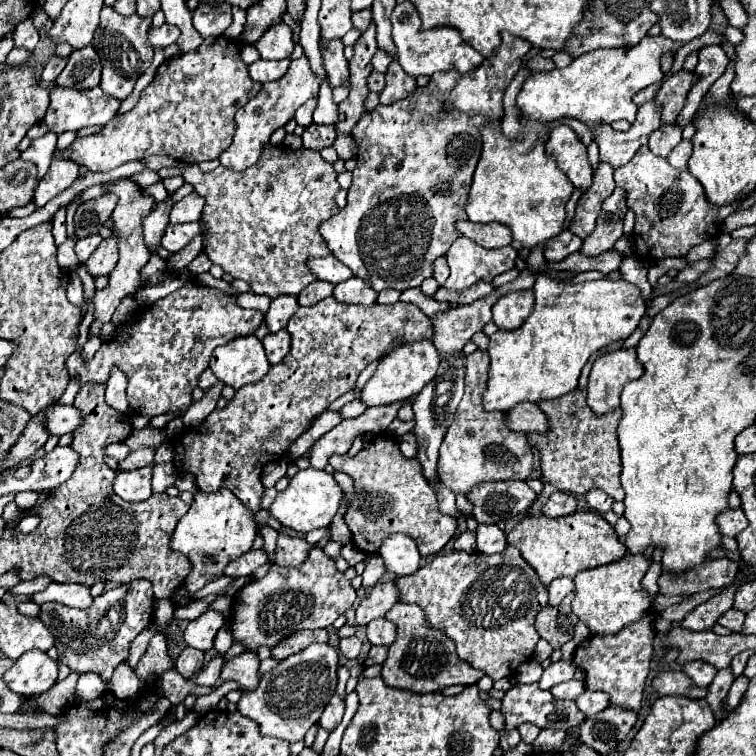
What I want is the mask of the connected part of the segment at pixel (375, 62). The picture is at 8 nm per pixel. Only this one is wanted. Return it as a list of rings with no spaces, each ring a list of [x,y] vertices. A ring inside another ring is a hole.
[[[378,49],[376,55],[372,57],[372,67],[374,67],[376,71],[380,71],[380,73],[386,73],[390,61],[392,61],[392,57],[388,57],[388,53],[382,53],[382,49]]]

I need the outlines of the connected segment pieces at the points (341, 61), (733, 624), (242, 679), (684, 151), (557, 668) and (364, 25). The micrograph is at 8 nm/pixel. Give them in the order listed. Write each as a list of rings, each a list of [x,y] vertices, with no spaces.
[[[320,37],[320,51],[322,51],[322,65],[328,73],[328,85],[334,89],[348,79],[348,61],[344,59],[344,45],[342,39],[324,41]]]
[[[730,609],[730,611],[726,611],[720,619],[718,619],[718,623],[720,625],[724,625],[724,627],[728,627],[730,631],[740,631],[742,629],[742,625],[744,625],[744,613],[742,611],[738,611],[738,609]]]
[[[240,653],[236,657],[232,657],[230,661],[224,663],[222,671],[220,671],[220,679],[222,681],[236,681],[244,691],[252,691],[256,689],[260,677],[258,677],[258,665],[260,665],[260,659],[256,653]]]
[[[680,141],[668,155],[668,163],[676,169],[684,169],[688,165],[688,159],[690,159],[690,153],[692,153],[692,143],[690,141]]]
[[[558,661],[558,663],[550,663],[546,669],[544,669],[544,675],[542,679],[538,681],[540,689],[552,689],[554,685],[558,683],[564,683],[564,681],[570,681],[574,677],[574,671],[576,667],[568,661]]]
[[[362,9],[362,11],[352,13],[352,23],[354,23],[354,27],[360,29],[360,31],[368,29],[370,21],[372,21],[372,11],[370,11],[370,9]]]

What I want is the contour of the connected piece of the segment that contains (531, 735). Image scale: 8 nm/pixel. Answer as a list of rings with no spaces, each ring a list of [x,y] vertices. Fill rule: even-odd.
[[[524,723],[524,725],[520,725],[518,731],[520,731],[524,743],[534,743],[534,739],[536,739],[538,733],[540,733],[540,729],[538,729],[536,725],[532,725],[532,723]]]

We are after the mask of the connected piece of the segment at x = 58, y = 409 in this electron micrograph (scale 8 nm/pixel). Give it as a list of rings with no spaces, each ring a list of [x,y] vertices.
[[[52,405],[50,409],[46,409],[46,419],[44,425],[48,425],[48,433],[50,435],[64,435],[64,433],[72,433],[82,421],[80,421],[80,413],[74,407],[64,407],[64,405]]]

